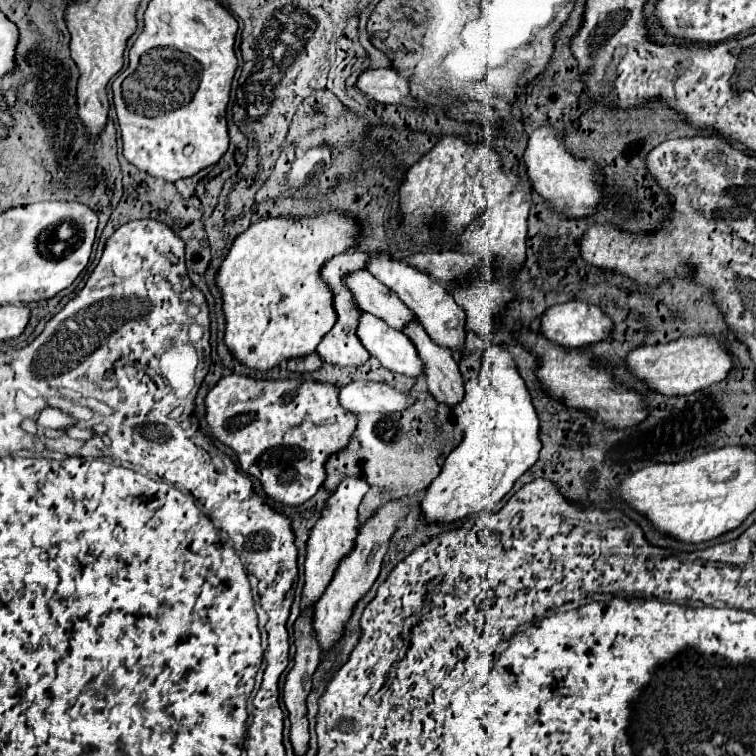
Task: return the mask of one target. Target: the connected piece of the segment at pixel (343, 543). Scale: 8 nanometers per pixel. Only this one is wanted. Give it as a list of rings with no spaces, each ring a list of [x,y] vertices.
[[[344,478],[338,486],[338,490],[328,498],[326,508],[322,510],[320,520],[316,522],[310,540],[308,540],[308,554],[306,554],[306,584],[302,588],[302,602],[300,602],[300,610],[308,610],[316,604],[316,600],[320,600],[320,594],[328,588],[330,580],[334,578],[334,572],[338,570],[338,564],[342,558],[346,558],[352,548],[354,548],[354,540],[358,538],[358,504],[362,500],[362,496],[366,494],[368,484],[360,478]]]

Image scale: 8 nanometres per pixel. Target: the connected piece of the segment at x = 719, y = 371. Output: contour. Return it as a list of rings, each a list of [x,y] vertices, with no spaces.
[[[684,336],[674,342],[640,346],[628,356],[630,372],[648,382],[648,386],[666,396],[684,396],[712,384],[722,382],[734,368],[732,354],[716,340],[716,336]]]

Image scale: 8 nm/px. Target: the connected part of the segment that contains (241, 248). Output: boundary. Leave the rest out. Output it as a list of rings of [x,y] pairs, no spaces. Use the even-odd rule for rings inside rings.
[[[324,210],[316,216],[268,216],[242,232],[218,272],[224,298],[226,336],[230,352],[254,370],[270,370],[282,360],[316,350],[334,326],[332,292],[320,276],[322,264],[360,242],[362,224],[344,212]]]

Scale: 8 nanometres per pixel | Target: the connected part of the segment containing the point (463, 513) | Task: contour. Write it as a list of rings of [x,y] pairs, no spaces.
[[[488,342],[478,376],[484,388],[482,410],[476,410],[462,442],[448,454],[442,472],[428,486],[420,510],[428,524],[452,524],[472,514],[488,514],[512,490],[514,482],[536,464],[540,454],[538,416],[514,358],[504,346]]]

